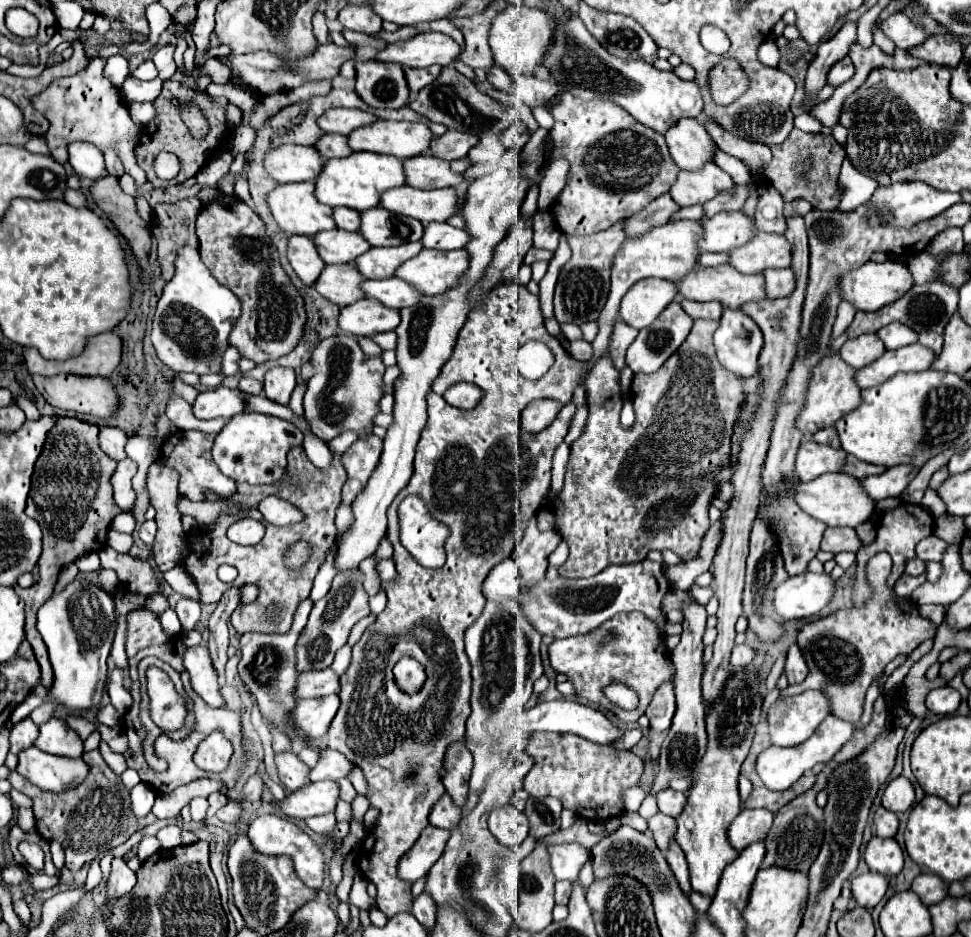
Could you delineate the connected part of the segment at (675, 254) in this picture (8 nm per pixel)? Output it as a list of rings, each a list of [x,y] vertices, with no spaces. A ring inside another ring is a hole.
[[[680,220],[680,222],[668,222],[660,228],[654,228],[638,238],[626,238],[624,246],[618,250],[618,254],[614,256],[614,266],[612,266],[612,290],[608,296],[608,302],[598,318],[598,334],[592,342],[592,358],[584,362],[584,374],[580,376],[580,382],[576,384],[574,392],[572,392],[572,404],[582,406],[586,404],[586,378],[592,370],[592,366],[598,362],[600,356],[604,356],[604,352],[608,350],[608,342],[610,342],[610,334],[612,334],[612,326],[618,320],[618,312],[620,312],[620,300],[622,296],[628,292],[628,288],[642,280],[642,278],[664,278],[670,282],[678,282],[680,278],[684,278],[684,274],[690,274],[692,270],[698,268],[698,258],[700,258],[700,250],[696,246],[696,242],[700,240],[702,234],[702,224],[700,222],[692,222],[692,220]]]

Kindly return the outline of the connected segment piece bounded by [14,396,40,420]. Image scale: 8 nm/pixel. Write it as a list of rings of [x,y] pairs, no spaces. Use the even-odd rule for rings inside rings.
[[[18,396],[18,398],[14,398],[14,402],[26,412],[26,418],[28,420],[36,420],[36,418],[40,418],[40,412],[38,412],[38,408],[28,400],[28,398],[24,398],[24,396]]]

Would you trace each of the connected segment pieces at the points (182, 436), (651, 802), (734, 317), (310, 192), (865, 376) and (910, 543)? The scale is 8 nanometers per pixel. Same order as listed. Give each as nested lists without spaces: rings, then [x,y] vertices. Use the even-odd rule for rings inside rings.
[[[178,430],[172,434],[164,446],[162,446],[162,464],[174,468],[180,474],[180,496],[192,502],[202,502],[206,500],[206,490],[214,492],[220,498],[230,498],[236,492],[236,482],[226,478],[218,466],[212,462],[212,444],[214,444],[214,434],[204,434],[198,430]]]
[[[646,796],[644,798],[644,802],[642,802],[642,806],[640,806],[640,810],[638,810],[638,814],[642,816],[642,818],[652,818],[654,814],[658,814],[658,804],[656,804],[656,798],[654,796]]]
[[[724,308],[720,326],[714,334],[714,346],[720,364],[744,378],[758,374],[758,354],[762,350],[762,332],[742,310]]]
[[[314,182],[280,184],[268,194],[268,204],[278,226],[288,234],[314,236],[336,228],[332,208],[316,202]]]
[[[904,346],[894,352],[884,352],[876,362],[856,372],[856,382],[862,388],[878,386],[880,382],[886,382],[898,372],[920,372],[928,370],[932,362],[936,360],[936,354],[928,350],[926,346]]]
[[[900,504],[898,508],[894,508],[892,512],[884,514],[882,520],[880,520],[880,526],[878,526],[878,534],[876,534],[876,540],[868,546],[862,546],[858,552],[856,552],[856,564],[858,564],[858,572],[856,572],[856,584],[854,584],[854,606],[864,606],[868,602],[868,598],[872,596],[872,590],[868,586],[868,580],[866,580],[866,564],[868,560],[878,554],[878,552],[888,552],[892,556],[892,562],[894,562],[894,568],[892,568],[892,574],[888,578],[888,584],[894,586],[894,582],[902,576],[904,572],[904,564],[906,560],[910,560],[916,552],[916,544],[930,536],[932,534],[932,526],[934,526],[934,518],[932,514],[918,506],[918,504]]]

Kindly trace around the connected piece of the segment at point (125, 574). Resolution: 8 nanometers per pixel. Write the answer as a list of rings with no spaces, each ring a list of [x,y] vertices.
[[[106,546],[98,552],[100,562],[104,568],[112,568],[118,574],[118,580],[136,594],[150,596],[154,592],[160,592],[158,580],[152,576],[152,566],[146,562],[136,562],[136,558],[128,554],[120,554],[114,548]]]

